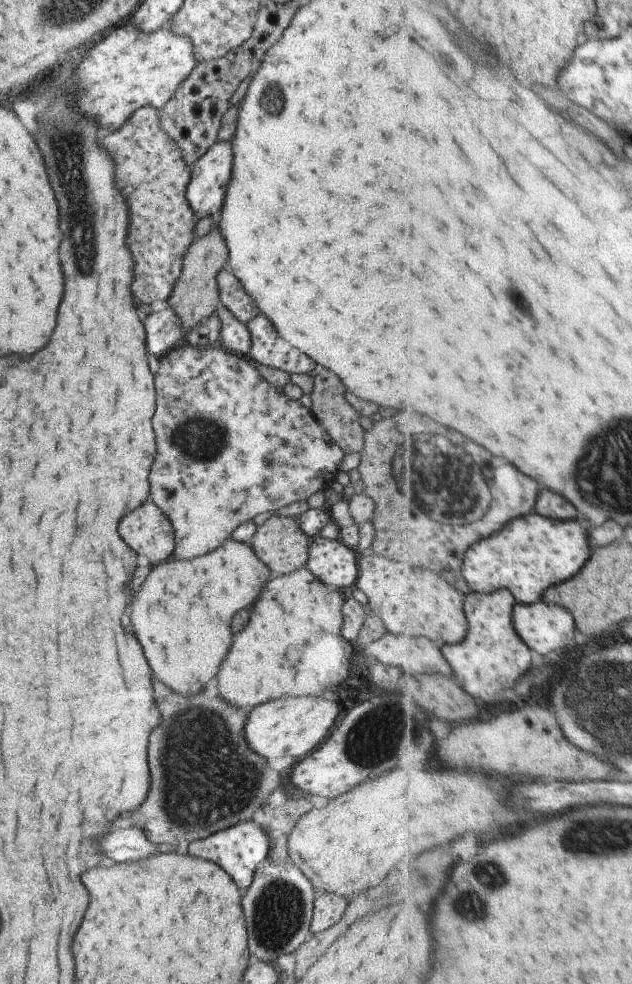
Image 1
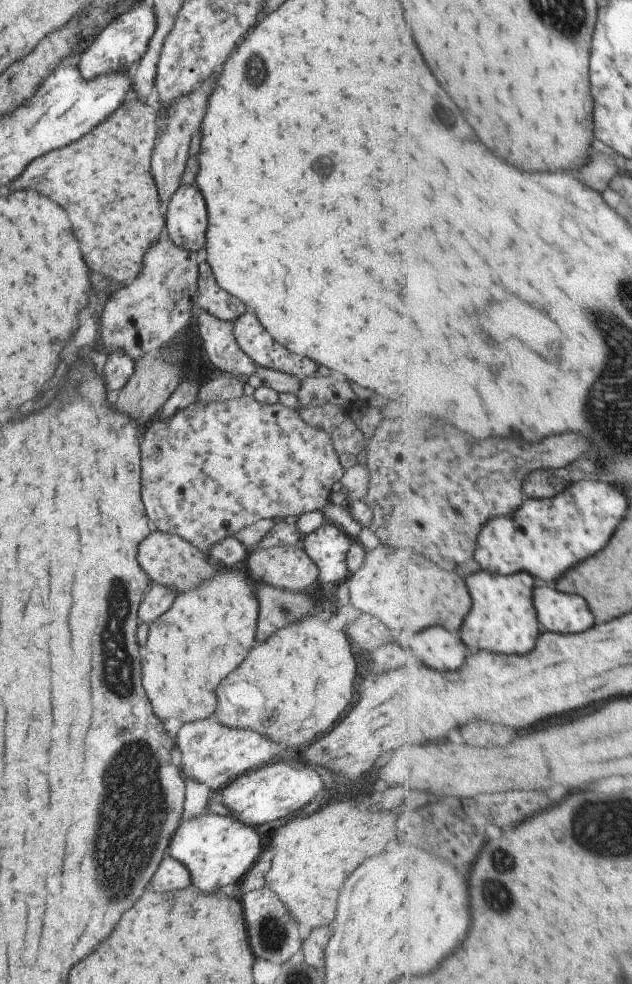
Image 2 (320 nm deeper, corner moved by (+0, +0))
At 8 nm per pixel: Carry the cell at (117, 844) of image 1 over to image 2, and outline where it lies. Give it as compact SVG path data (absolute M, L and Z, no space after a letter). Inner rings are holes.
M165 856L151 880L151 888L155 892L171 892L171 890L183 890L191 884L187 868L179 860L173 860L171 856Z

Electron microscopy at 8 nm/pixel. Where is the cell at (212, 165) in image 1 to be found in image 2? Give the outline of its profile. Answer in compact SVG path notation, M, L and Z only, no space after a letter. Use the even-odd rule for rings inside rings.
M181 185L163 210L164 232L171 242L196 253L206 241L206 206L201 193L191 185Z

